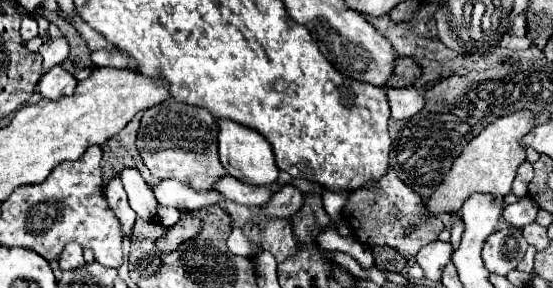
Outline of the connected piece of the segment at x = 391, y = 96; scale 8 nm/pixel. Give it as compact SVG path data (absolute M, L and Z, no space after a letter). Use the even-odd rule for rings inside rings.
M387 89L387 99L389 99L389 109L391 109L391 119L409 119L417 111L421 111L425 99L413 89Z

